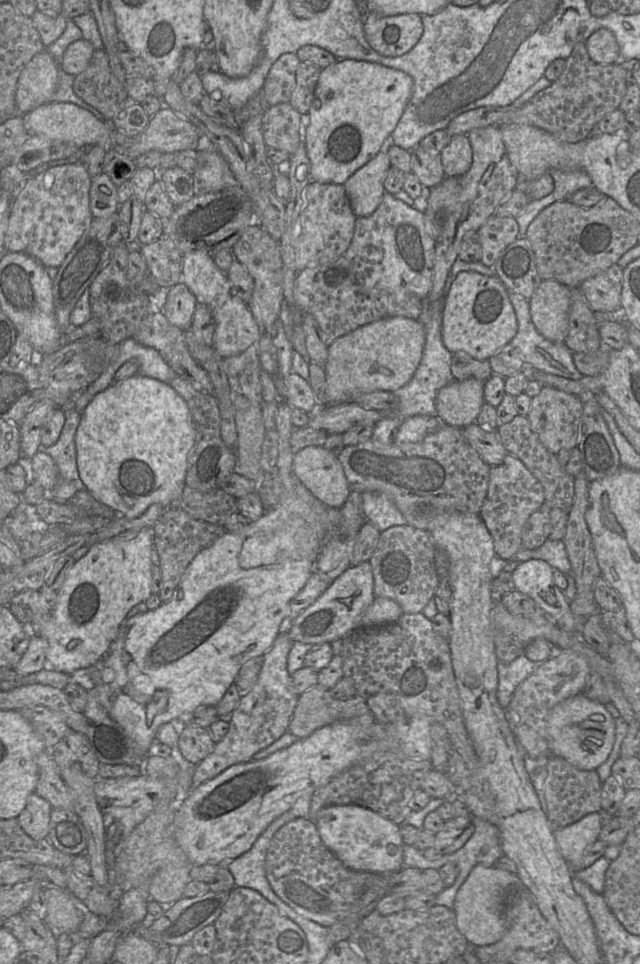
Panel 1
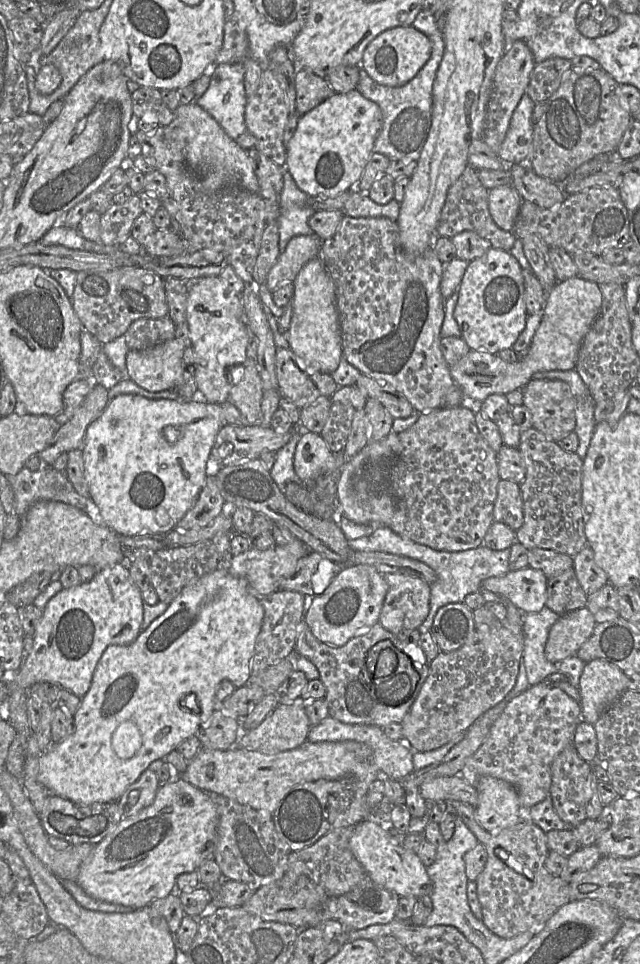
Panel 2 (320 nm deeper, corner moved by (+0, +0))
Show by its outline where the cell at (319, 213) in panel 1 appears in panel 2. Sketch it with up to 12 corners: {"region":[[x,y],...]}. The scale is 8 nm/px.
{"region":[[314,233],[291,238],[267,275],[273,293],[319,257]]}

